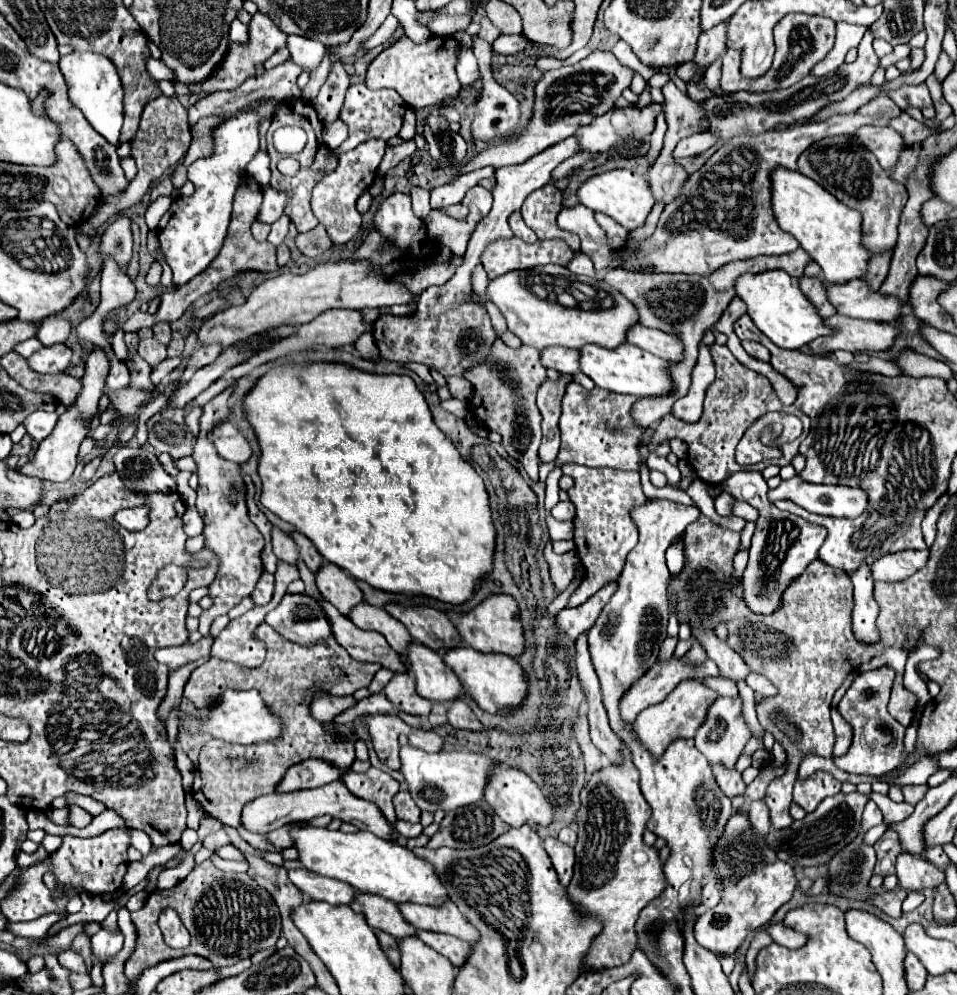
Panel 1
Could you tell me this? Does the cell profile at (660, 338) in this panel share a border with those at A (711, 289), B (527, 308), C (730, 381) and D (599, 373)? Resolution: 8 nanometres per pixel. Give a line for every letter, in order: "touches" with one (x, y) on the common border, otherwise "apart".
A: touches (668, 334)
B: touches (627, 330)
C: apart
D: touches (647, 351)

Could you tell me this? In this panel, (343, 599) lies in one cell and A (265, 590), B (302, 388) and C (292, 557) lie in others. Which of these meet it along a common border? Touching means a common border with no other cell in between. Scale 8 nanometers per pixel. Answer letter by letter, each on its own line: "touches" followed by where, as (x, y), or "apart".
A: apart
B: touches (341, 568)
C: apart

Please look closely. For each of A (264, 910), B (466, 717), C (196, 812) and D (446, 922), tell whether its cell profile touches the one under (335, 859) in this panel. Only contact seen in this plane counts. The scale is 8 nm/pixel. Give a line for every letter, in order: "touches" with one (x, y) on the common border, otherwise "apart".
A: apart
B: apart
C: apart
D: touches (421, 904)

